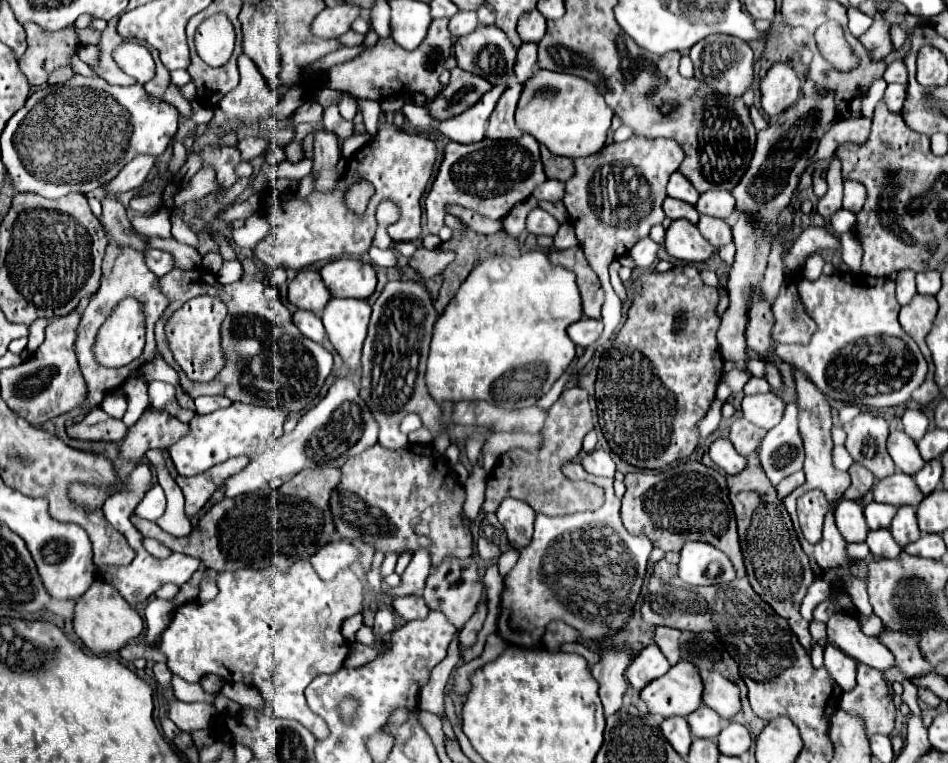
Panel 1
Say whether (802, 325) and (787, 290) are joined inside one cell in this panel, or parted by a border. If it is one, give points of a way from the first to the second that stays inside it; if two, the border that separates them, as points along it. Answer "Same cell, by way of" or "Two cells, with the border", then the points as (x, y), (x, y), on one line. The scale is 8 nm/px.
Same cell, by way of (790, 309)

